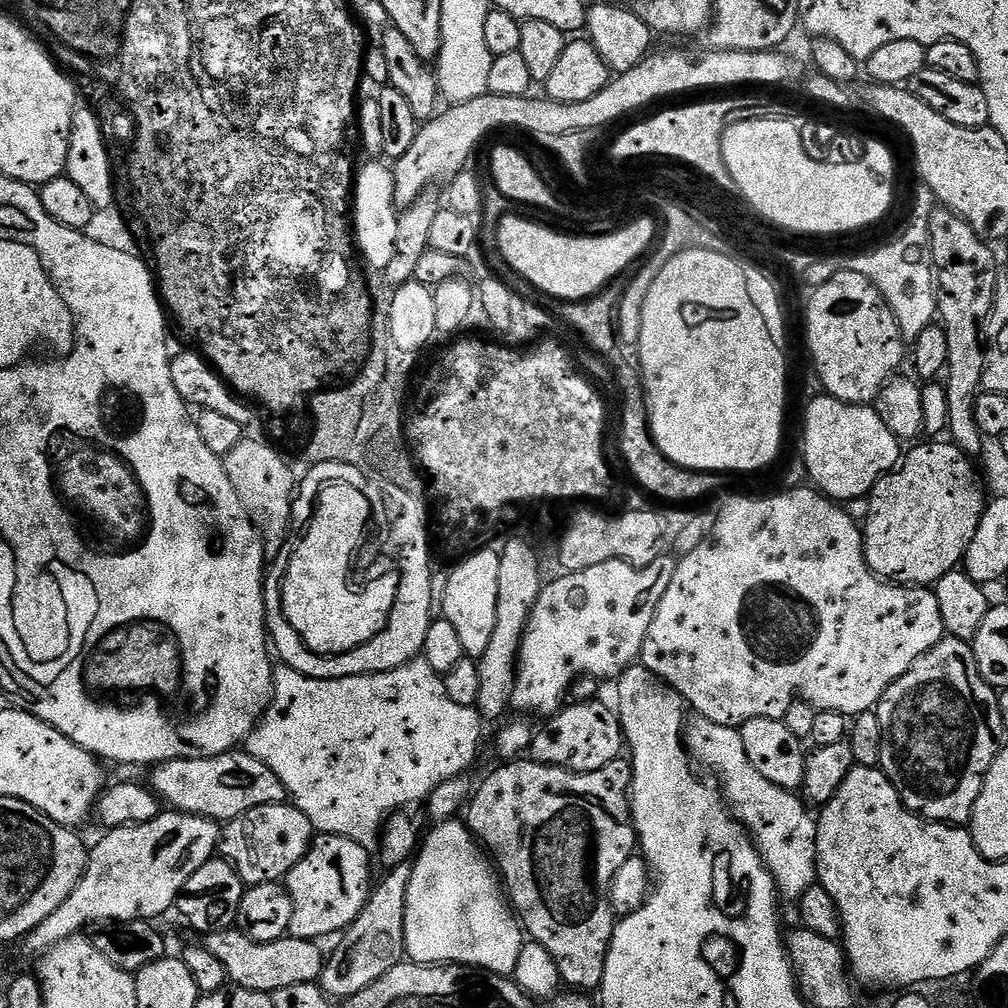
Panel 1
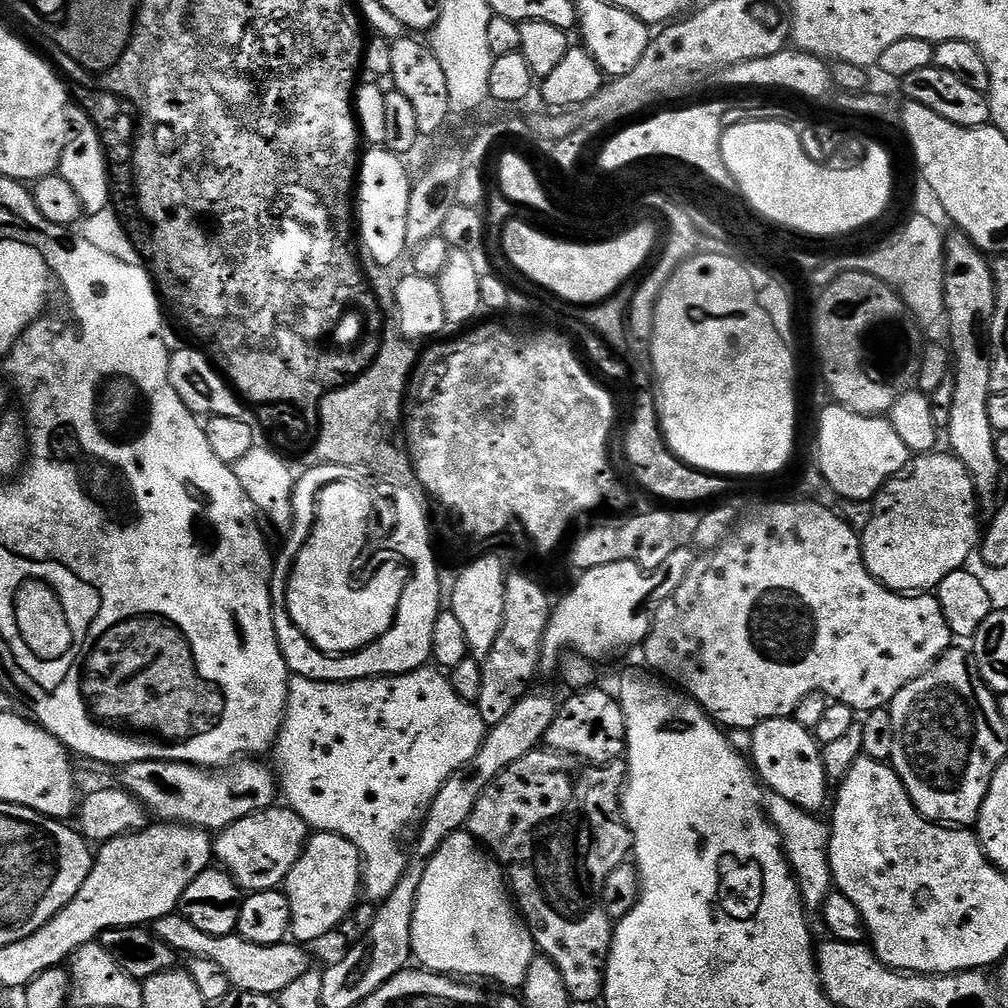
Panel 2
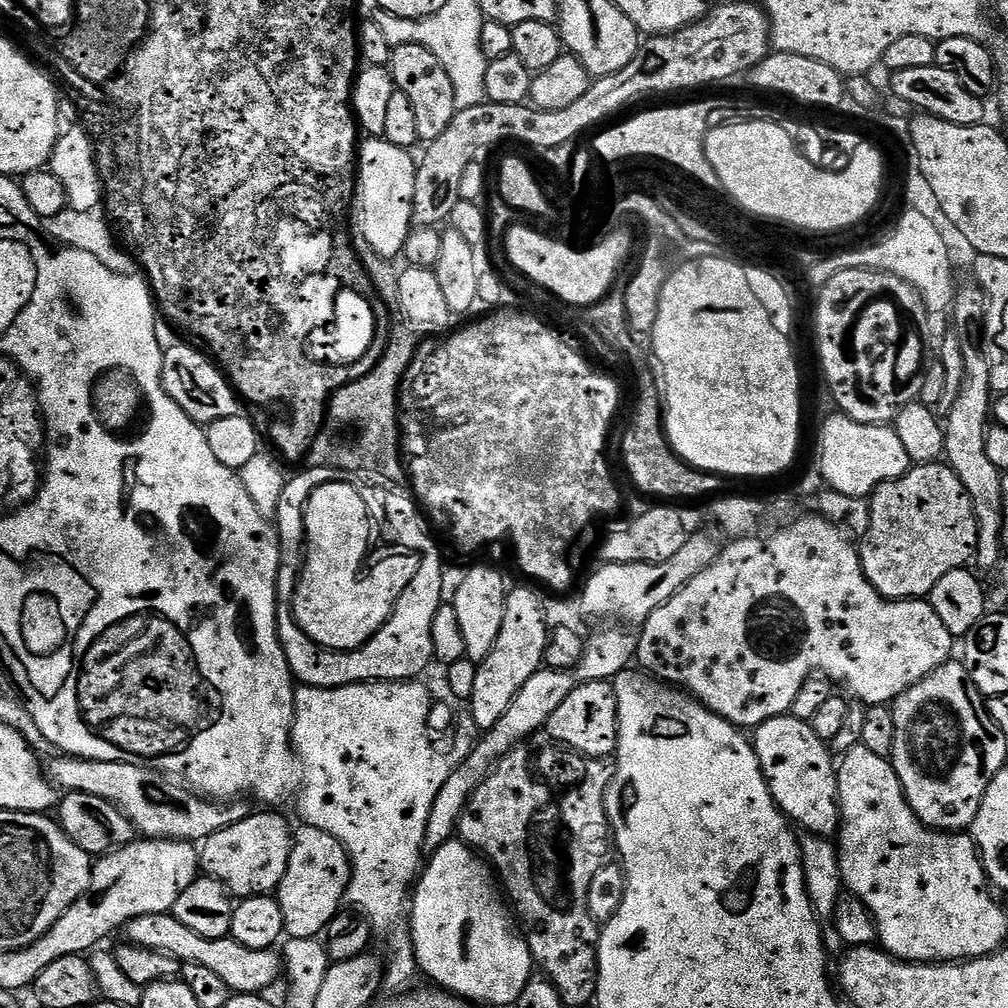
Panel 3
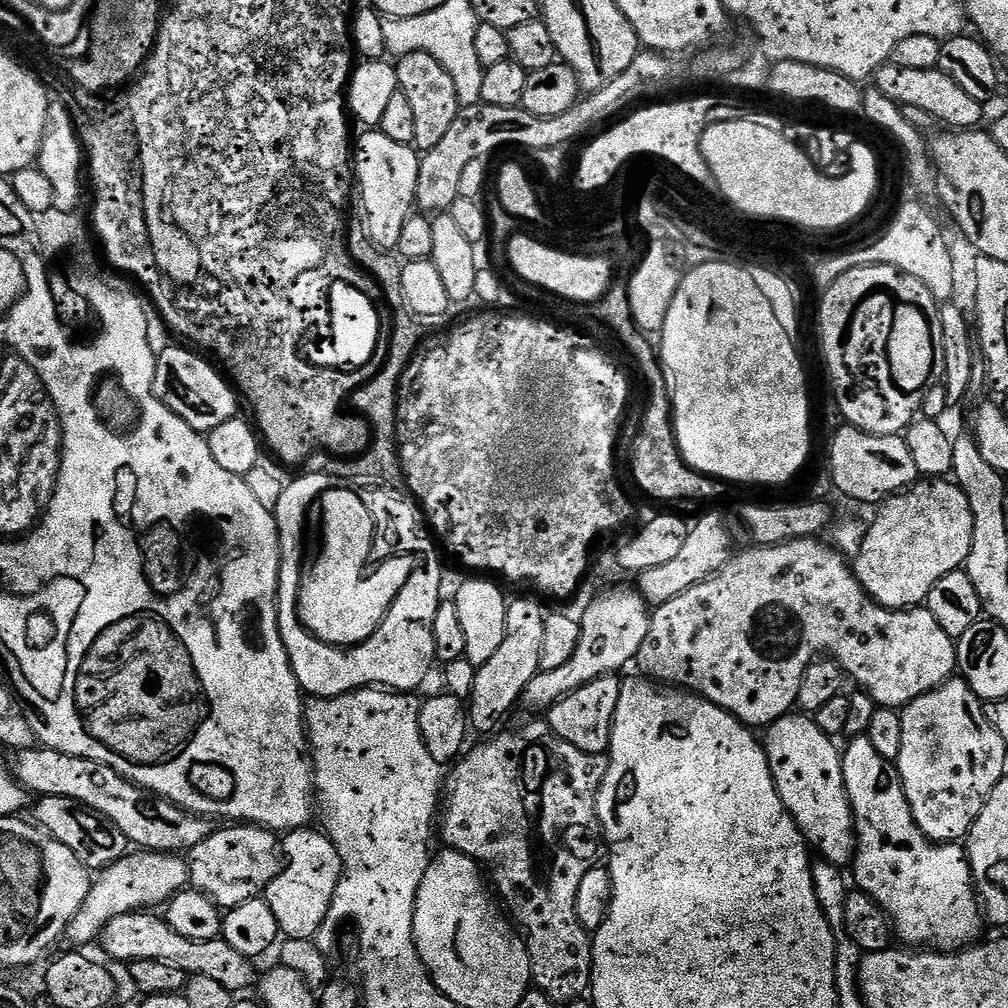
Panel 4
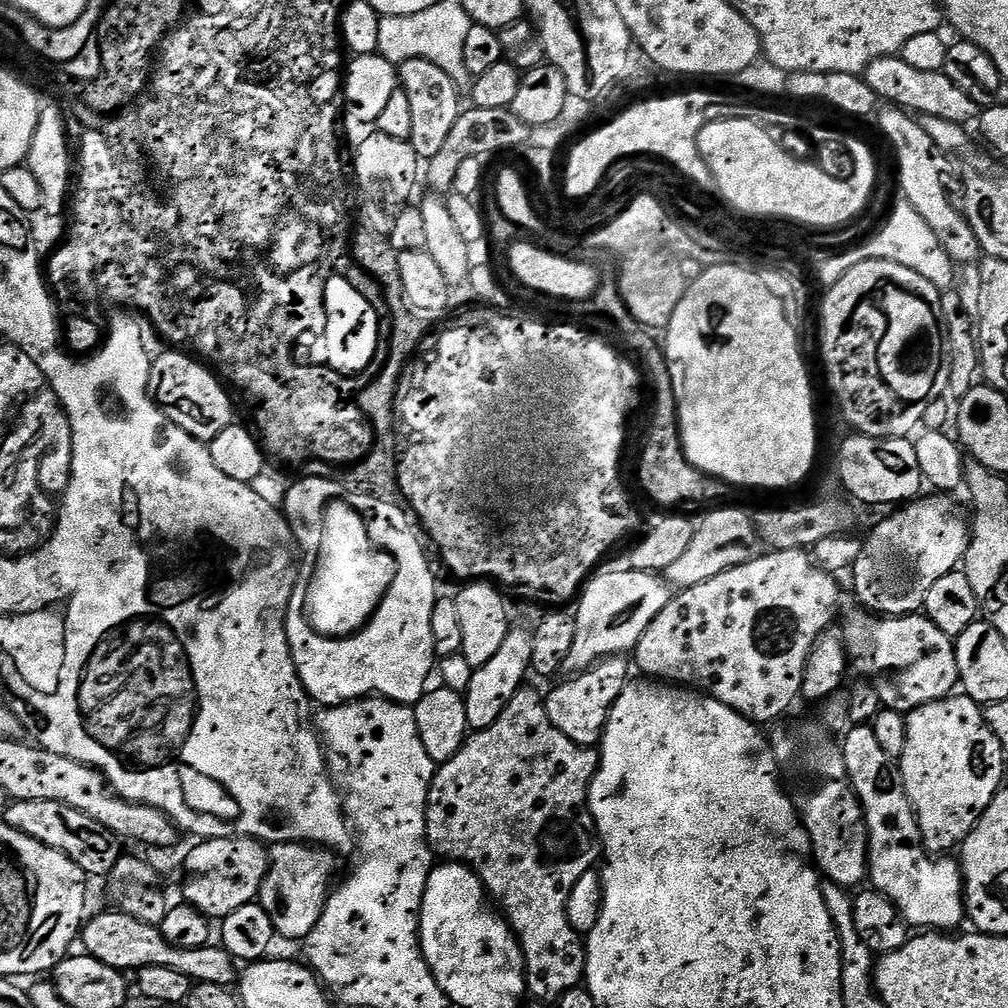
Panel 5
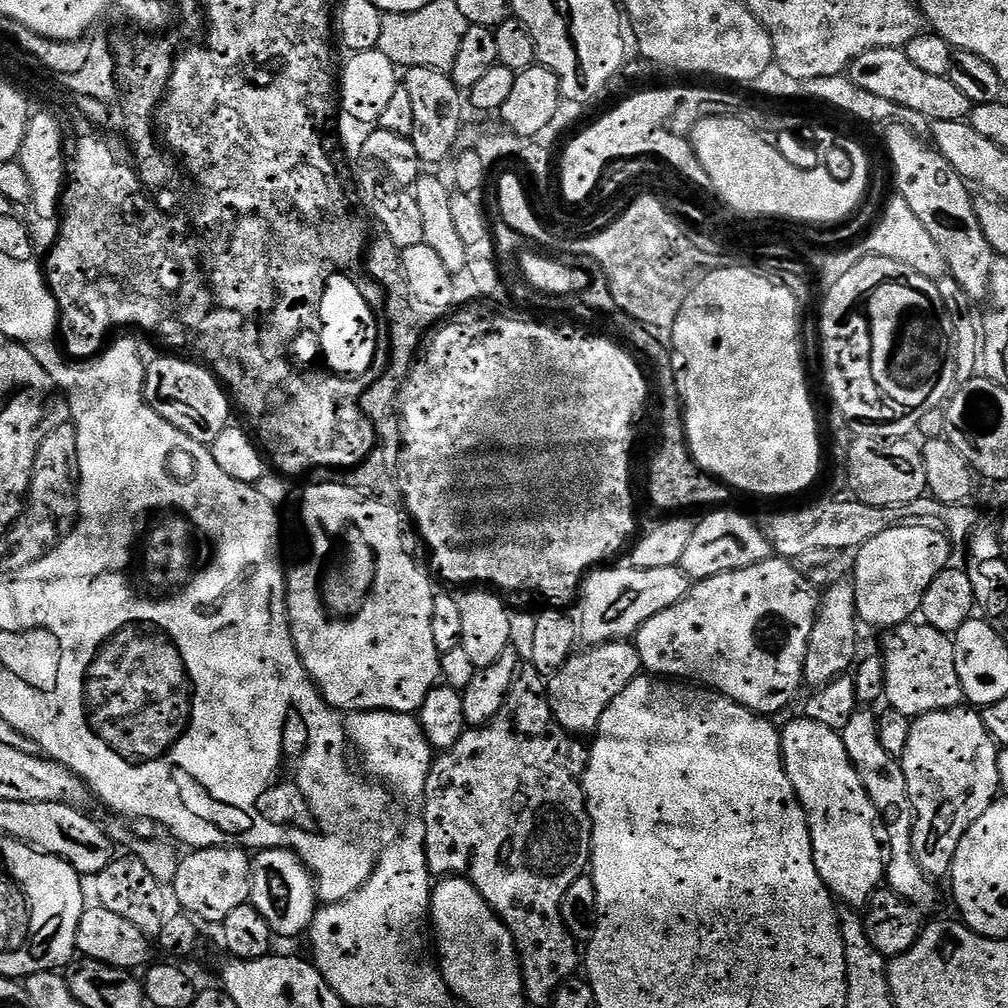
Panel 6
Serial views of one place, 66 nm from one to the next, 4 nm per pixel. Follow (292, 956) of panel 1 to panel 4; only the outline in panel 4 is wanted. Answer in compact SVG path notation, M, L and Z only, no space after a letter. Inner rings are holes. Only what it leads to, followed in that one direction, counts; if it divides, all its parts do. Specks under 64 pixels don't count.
M141 910L138 912L127 912L118 914L104 931L100 933L99 943L104 943L104 952L116 962L131 962L134 960L145 960L146 962L162 962L182 970L188 976L205 976L214 978L214 982L226 986L234 994L240 994L243 988L253 987L254 976L252 980L253 961L247 956L238 954L234 946L230 946L223 940L191 940L178 930L170 927L167 919L163 915L152 916L151 911Z

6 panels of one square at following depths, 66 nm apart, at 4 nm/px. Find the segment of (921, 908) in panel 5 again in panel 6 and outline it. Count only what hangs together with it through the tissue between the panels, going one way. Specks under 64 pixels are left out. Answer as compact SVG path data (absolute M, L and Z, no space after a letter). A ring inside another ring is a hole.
M857 710L850 718L850 722L846 722L843 732L840 733L842 742L846 746L846 754L850 754L850 762L854 766L854 770L858 770L858 778L862 782L862 786L866 790L866 794L870 794L870 802L874 802L877 813L881 817L884 816L892 823L892 848L890 844L890 855L886 860L886 884L892 891L897 892L902 898L906 898L910 903L917 906L925 906L924 904L932 904L936 900L936 888L933 881L922 870L922 866L916 861L916 853L912 846L912 830L914 827L914 817L912 814L912 803L908 797L906 790L906 774L902 770L900 760L895 756L886 754L886 750L882 746L882 741L878 739L878 716L872 710Z

